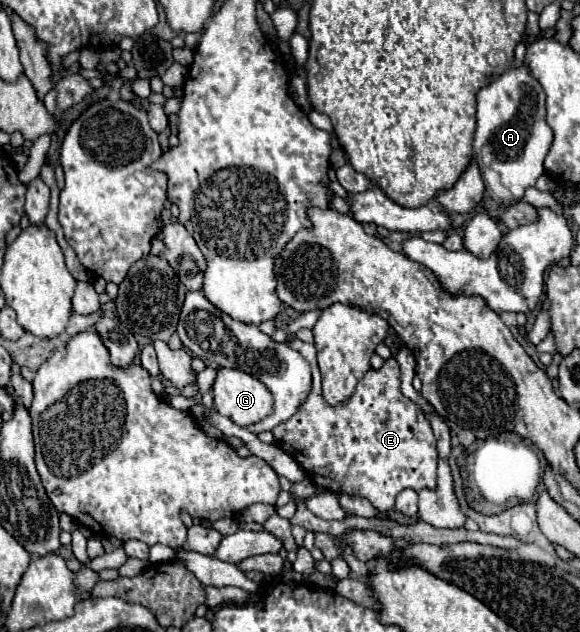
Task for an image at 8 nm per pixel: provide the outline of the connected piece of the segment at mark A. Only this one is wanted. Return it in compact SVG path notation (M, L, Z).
M526 64L506 70L476 96L478 126L474 134L474 160L482 174L498 174L500 184L508 188L510 200L502 200L502 204L518 202L524 196L524 190L534 186L544 174L544 158L552 144L552 128L546 124L544 98L542 86L530 76Z

